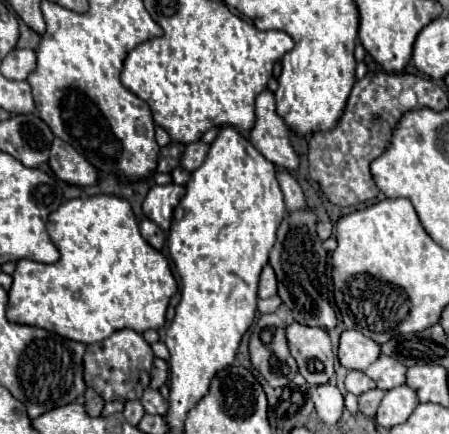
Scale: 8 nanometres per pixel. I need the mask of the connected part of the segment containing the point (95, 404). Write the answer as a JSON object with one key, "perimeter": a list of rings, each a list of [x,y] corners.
{"perimeter":[[[88,389],[88,391],[86,391],[86,411],[88,411],[88,415],[98,417],[100,411],[102,411],[102,407],[104,407],[104,403],[106,403],[106,401],[104,401],[94,389]]]}

